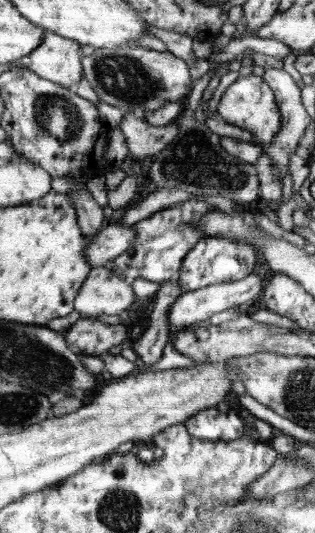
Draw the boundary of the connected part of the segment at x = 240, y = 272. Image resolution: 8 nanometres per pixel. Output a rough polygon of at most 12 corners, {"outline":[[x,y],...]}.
{"outline":[[203,236],[185,256],[184,292],[243,280],[256,251],[244,241]]}

